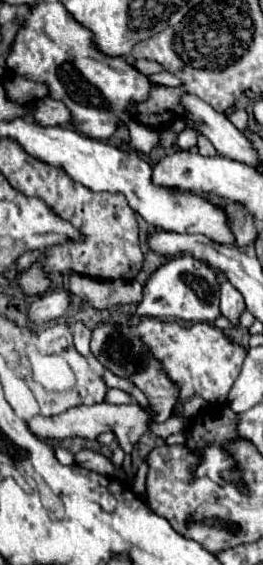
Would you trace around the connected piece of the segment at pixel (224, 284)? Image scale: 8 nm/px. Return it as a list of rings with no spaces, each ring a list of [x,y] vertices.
[[[215,270],[215,276],[219,280],[219,286],[221,286],[221,312],[225,318],[229,318],[235,326],[239,324],[239,314],[243,312],[245,308],[245,302],[243,302],[243,296],[239,290],[235,290],[231,286],[231,282],[227,280],[225,272],[221,270]]]

